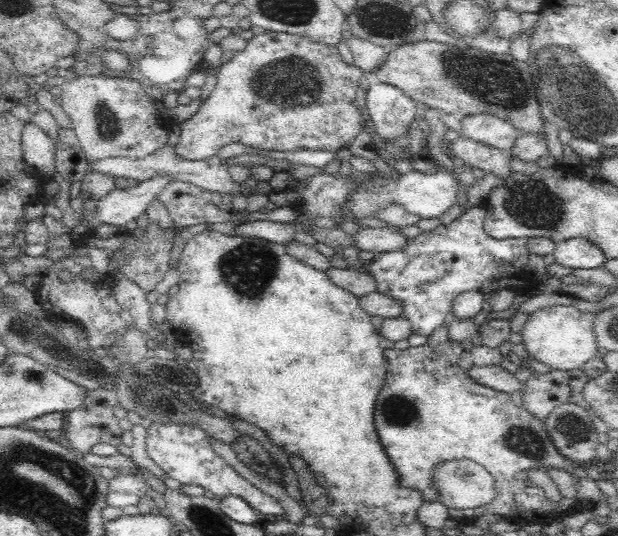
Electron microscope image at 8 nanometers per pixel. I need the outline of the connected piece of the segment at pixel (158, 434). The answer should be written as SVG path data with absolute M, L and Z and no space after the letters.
M152 422L146 433L146 447L150 459L181 484L200 485L207 494L222 499L227 496L237 496L244 499L252 509L263 516L285 518L288 515L286 505L280 504L276 498L261 491L240 475L231 465L228 465L211 447L209 436L194 425L180 423Z

